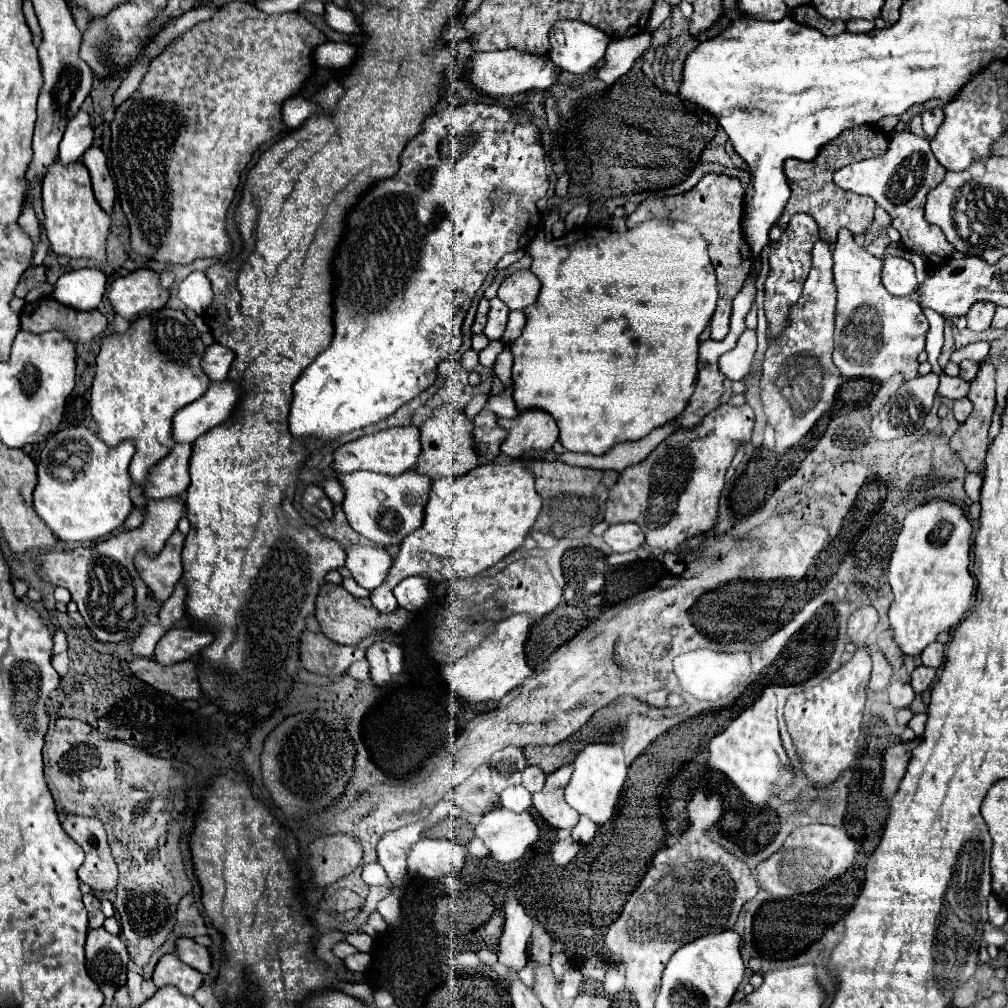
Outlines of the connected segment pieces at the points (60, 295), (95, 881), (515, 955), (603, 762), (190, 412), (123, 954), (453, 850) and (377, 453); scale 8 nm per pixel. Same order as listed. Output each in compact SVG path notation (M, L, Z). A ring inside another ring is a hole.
M79 268L63 274L55 288L53 298L75 310L95 310L105 294L107 276L99 268Z
M73 816L61 820L65 832L85 850L85 864L79 868L79 880L95 892L111 892L117 888L117 864L111 856L107 834L97 818Z
M509 900L503 906L503 912L507 920L498 945L498 961L515 974L527 964L527 942L531 938L533 922L517 900Z
M589 744L573 762L575 772L565 788L565 800L579 814L589 816L595 824L605 824L615 816L621 788L627 778L627 764L621 746L617 744Z
M229 380L211 384L205 396L187 404L173 416L173 442L191 444L195 438L225 422L239 396L239 386L233 386Z
M105 928L87 932L87 970L105 994L105 1004L113 1000L117 988L125 984L129 954L119 936L109 934Z
M421 838L407 850L407 870L425 880L445 878L465 864L465 846L451 840Z
M403 426L403 428L387 428L377 434L367 434L357 440L351 440L343 446L339 446L333 452L333 472L337 474L349 474L353 470L371 470L377 474L389 474L399 476L407 470L411 470L417 462L417 456L421 452L419 444L419 430L415 426Z

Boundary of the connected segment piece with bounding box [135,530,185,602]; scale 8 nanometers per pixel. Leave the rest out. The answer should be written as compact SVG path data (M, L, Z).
M177 530L169 536L169 540L165 542L163 550L157 556L149 556L147 552L137 552L135 568L139 576L145 578L145 584L157 602L165 602L171 596L175 584L183 574L183 564L181 564L183 542L185 536Z

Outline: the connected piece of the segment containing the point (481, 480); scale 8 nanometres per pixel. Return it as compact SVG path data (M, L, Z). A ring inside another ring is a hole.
M487 462L469 470L459 478L437 478L433 480L423 526L409 534L399 550L399 556L393 560L385 584L371 592L371 602L379 612L393 612L398 607L393 588L407 576L425 576L433 582L441 580L441 574L447 580L459 580L467 576L481 574L483 570L501 562L507 554L523 546L525 536L531 532L537 516L541 512L541 496L535 492L535 476L525 468L523 462Z

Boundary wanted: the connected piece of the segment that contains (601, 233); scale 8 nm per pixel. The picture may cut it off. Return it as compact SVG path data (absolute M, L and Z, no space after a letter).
M647 220L627 232L609 232L609 230L587 230L577 228L567 232L559 240L545 242L543 234L537 234L533 242L527 246L527 254L531 254L531 272L541 280L541 292L533 306L525 308L527 324L521 336L509 346L513 354L513 400L519 412L523 410L545 410L553 416L559 426L559 442L571 452L591 452L603 454L619 442L635 442L645 438L651 430L665 426L667 422L675 420L689 402L695 380L697 380L697 346L699 334L709 324L715 304L717 304L717 286L715 286L715 270L711 266L707 244L703 236L687 222L677 220Z

